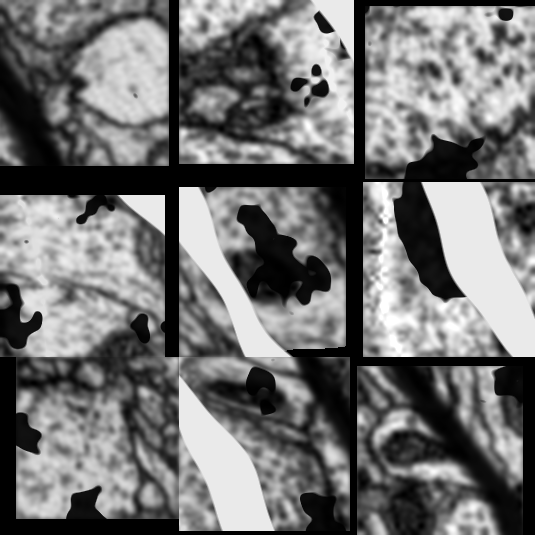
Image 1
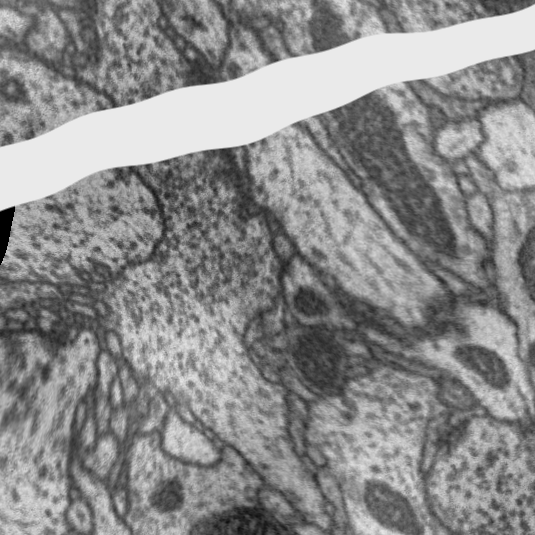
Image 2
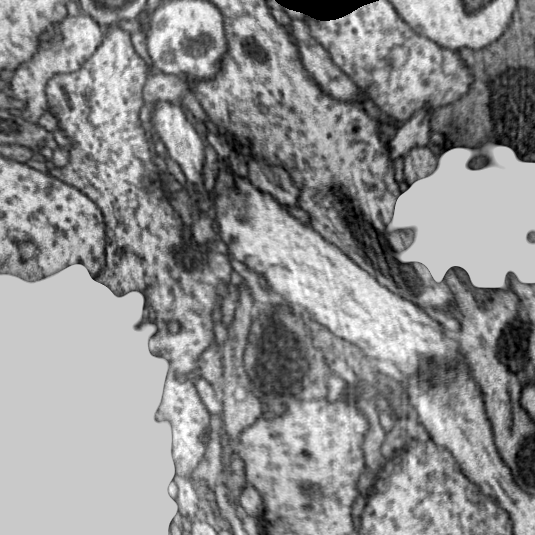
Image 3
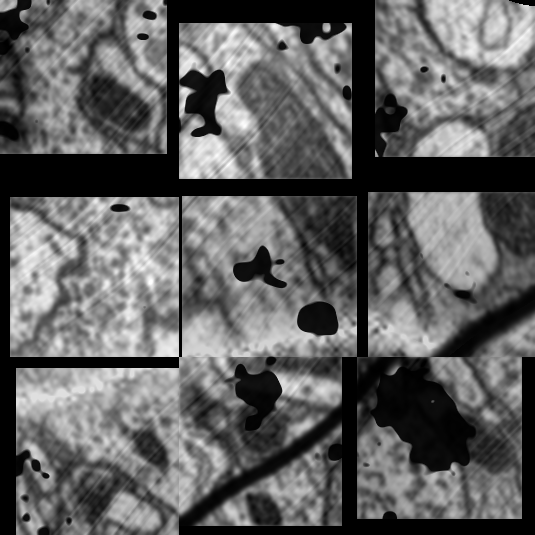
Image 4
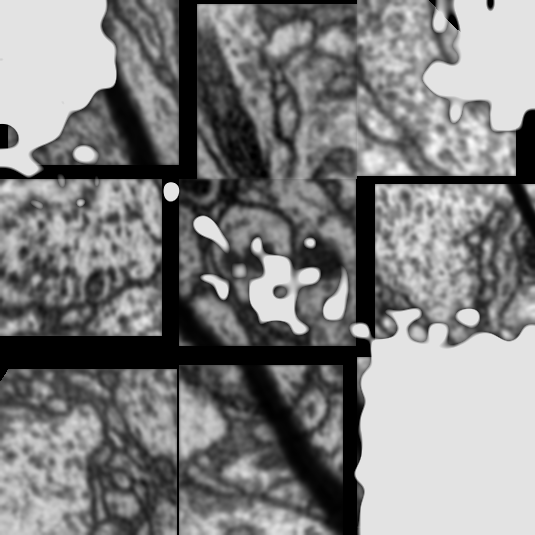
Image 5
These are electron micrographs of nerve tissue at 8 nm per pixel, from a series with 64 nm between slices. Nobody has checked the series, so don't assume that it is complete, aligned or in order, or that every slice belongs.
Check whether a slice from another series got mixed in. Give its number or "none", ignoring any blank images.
none

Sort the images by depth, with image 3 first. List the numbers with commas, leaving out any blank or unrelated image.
3, 5, 2, 1, 4

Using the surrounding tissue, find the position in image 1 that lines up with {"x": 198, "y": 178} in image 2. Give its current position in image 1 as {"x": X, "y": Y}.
{"x": 266, "y": 475}

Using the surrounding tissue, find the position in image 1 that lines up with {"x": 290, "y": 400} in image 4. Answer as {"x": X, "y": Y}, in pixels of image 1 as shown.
{"x": 439, "y": 492}

